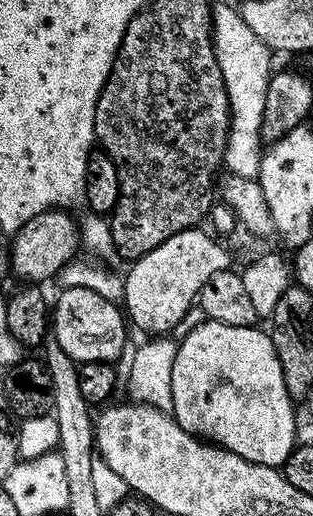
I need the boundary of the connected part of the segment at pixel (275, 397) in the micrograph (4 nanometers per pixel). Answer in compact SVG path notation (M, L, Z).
M206 319L203 324L190 330L179 341L174 358L174 374L172 375L172 407L171 415L183 426L191 436L195 436L204 442L211 442L228 452L238 454L246 458L251 464L265 464L267 468L279 469L286 462L286 458L297 447L296 440L296 412L294 402L286 390L286 382L282 382L282 366L278 362L278 354L272 345L272 337L267 331L259 332L259 327L243 328L242 326L226 326L222 322L214 322Z

